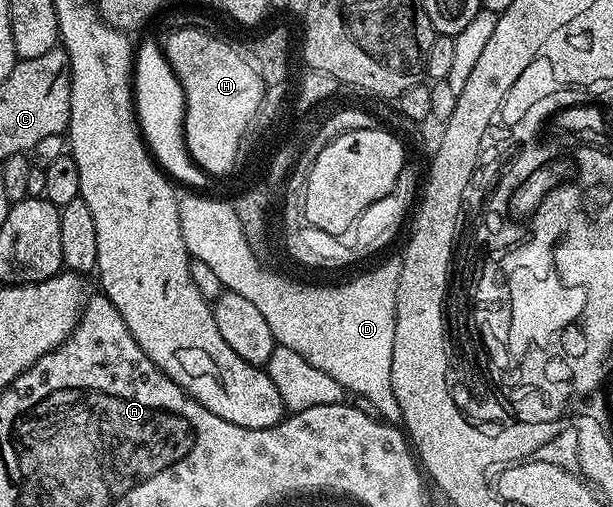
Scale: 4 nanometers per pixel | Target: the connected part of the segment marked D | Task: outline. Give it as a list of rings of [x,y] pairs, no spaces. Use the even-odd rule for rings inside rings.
[[[189,194],[179,201],[179,217],[181,218],[181,234],[185,238],[185,246],[192,257],[205,262],[221,278],[224,289],[233,294],[241,294],[241,298],[249,298],[257,310],[269,324],[275,336],[276,345],[297,350],[305,362],[317,366],[317,370],[325,370],[329,378],[337,378],[341,386],[352,397],[364,396],[373,402],[375,412],[388,424],[398,425],[401,421],[401,406],[397,406],[397,394],[393,394],[393,334],[395,333],[395,307],[397,306],[397,290],[403,269],[402,259],[395,258],[340,288],[318,288],[315,284],[298,284],[295,280],[286,280],[275,272],[263,268],[264,261],[253,254],[249,242],[245,238],[245,230],[241,230],[241,222],[237,222],[234,203],[214,200],[205,194]]]

